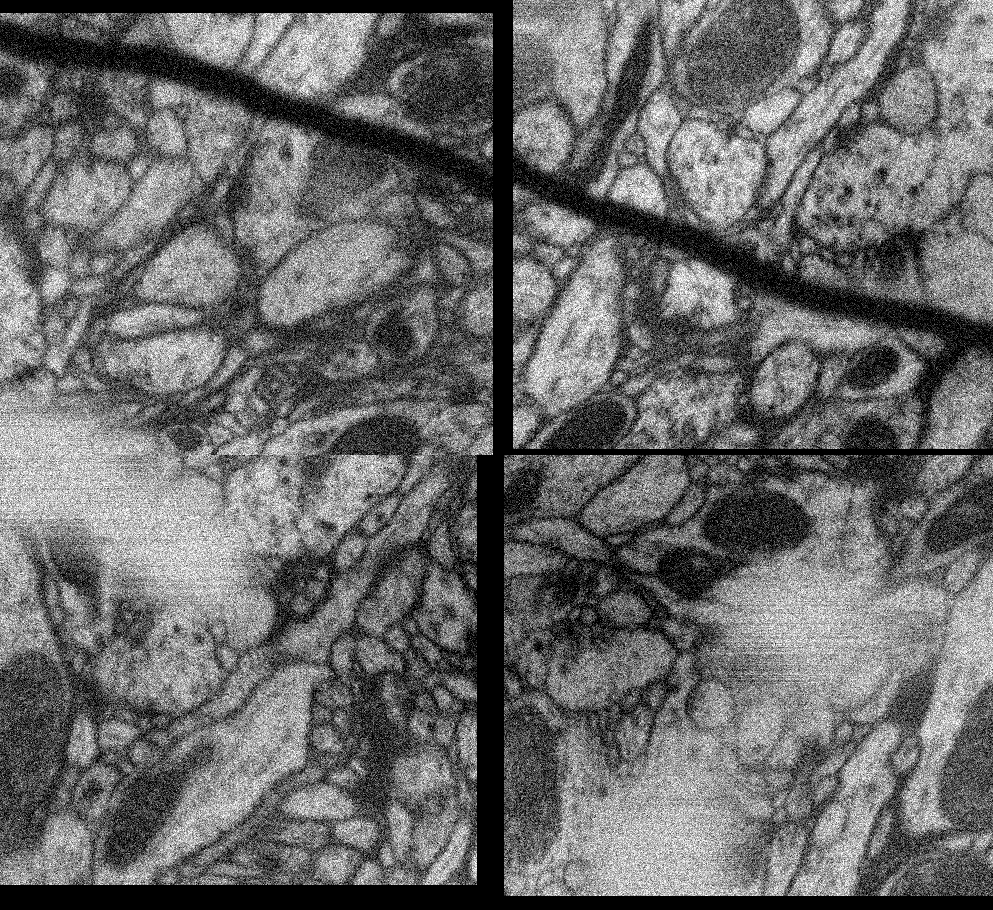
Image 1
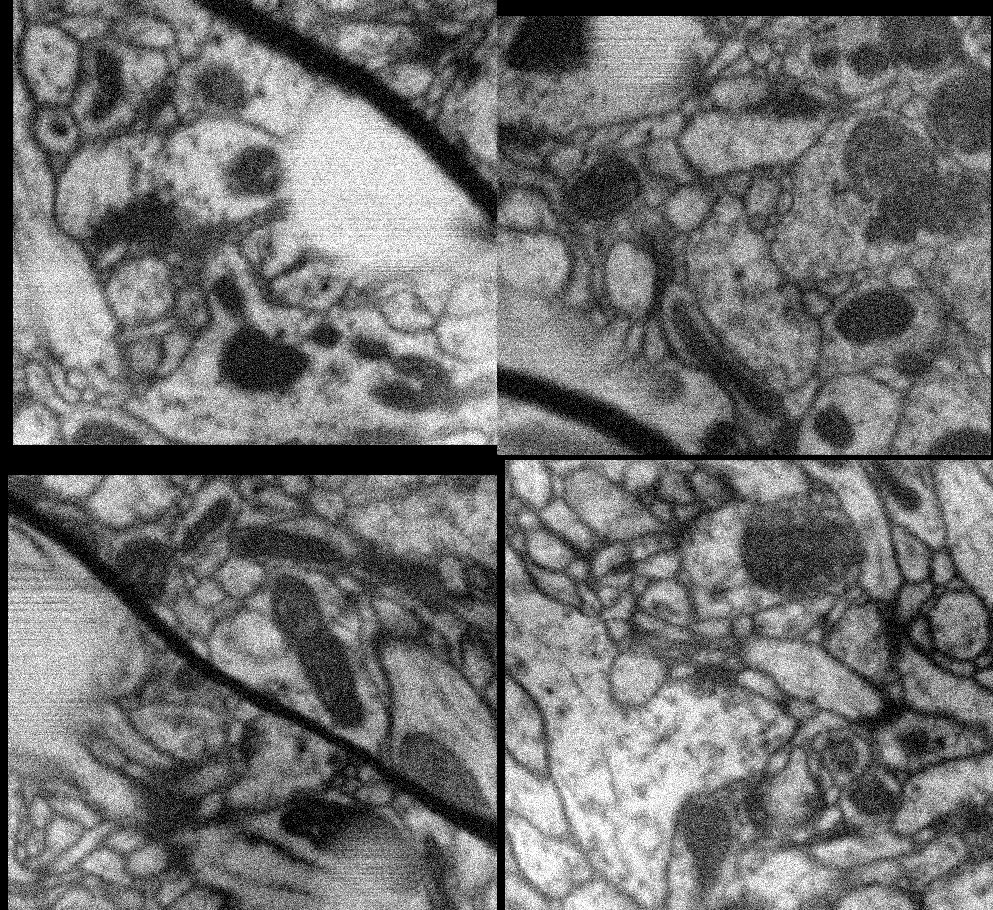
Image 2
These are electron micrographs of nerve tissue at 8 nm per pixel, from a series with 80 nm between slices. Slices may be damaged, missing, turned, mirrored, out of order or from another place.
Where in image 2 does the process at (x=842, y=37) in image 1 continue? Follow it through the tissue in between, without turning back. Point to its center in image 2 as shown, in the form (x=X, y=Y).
(x=680, y=611)

